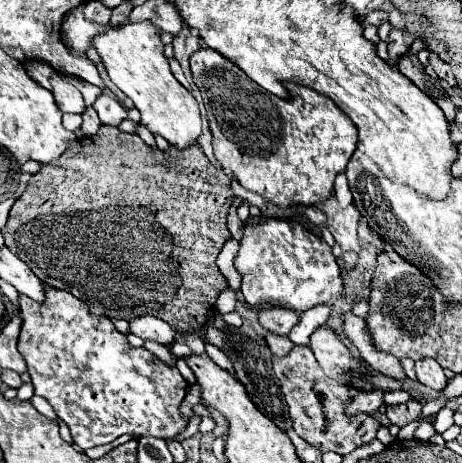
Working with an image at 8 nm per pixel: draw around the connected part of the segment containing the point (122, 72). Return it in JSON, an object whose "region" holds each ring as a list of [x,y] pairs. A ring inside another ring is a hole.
{"region":[[[148,21],[126,23],[124,27],[110,27],[104,35],[94,39],[94,49],[102,57],[108,77],[112,83],[134,101],[140,111],[140,125],[144,125],[152,135],[164,137],[172,147],[186,149],[202,133],[202,121],[198,103],[172,75],[168,59],[164,57],[164,43],[160,41],[160,29]]]}

